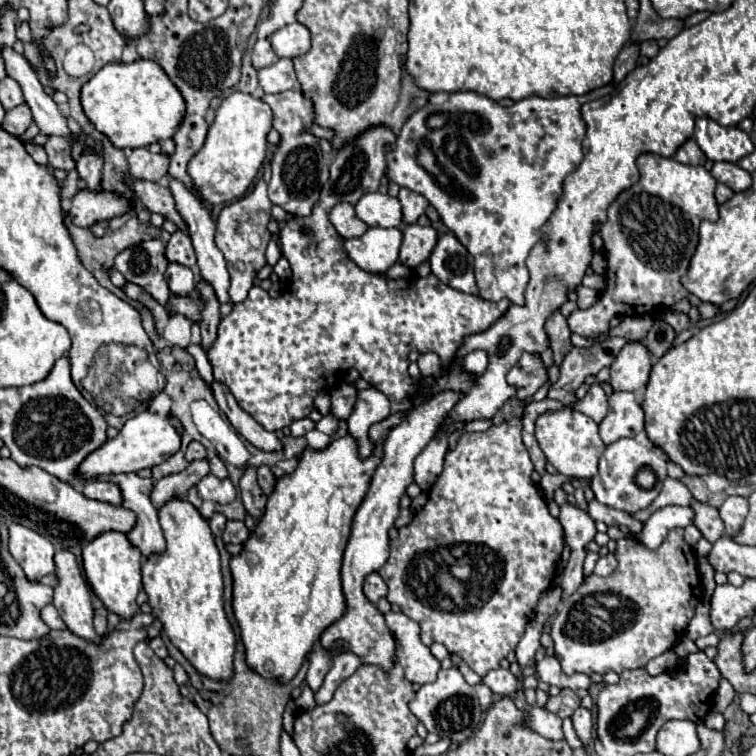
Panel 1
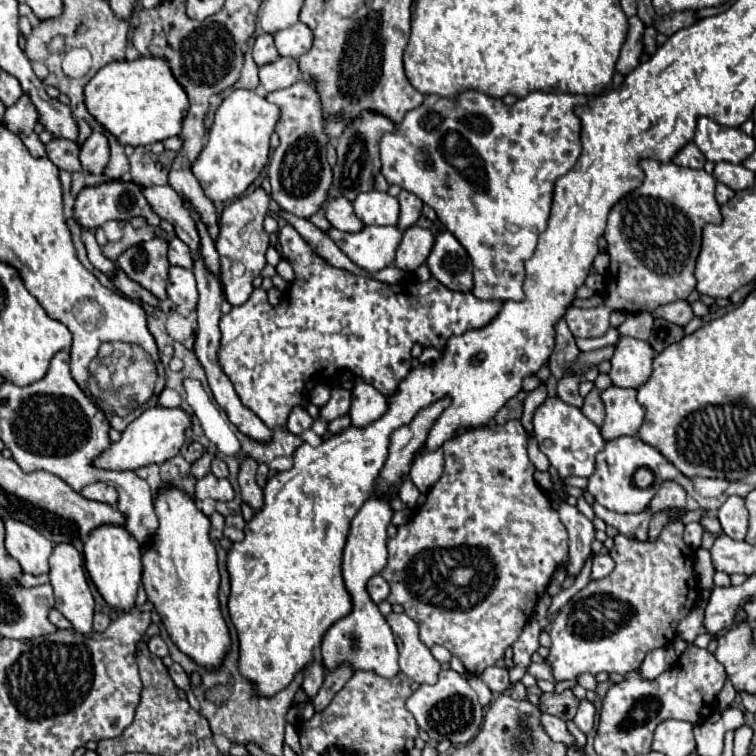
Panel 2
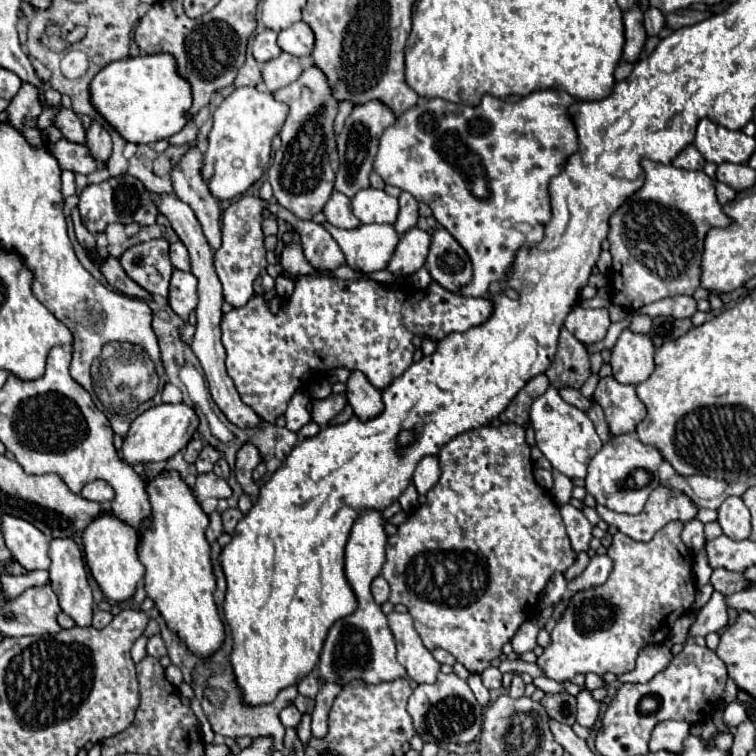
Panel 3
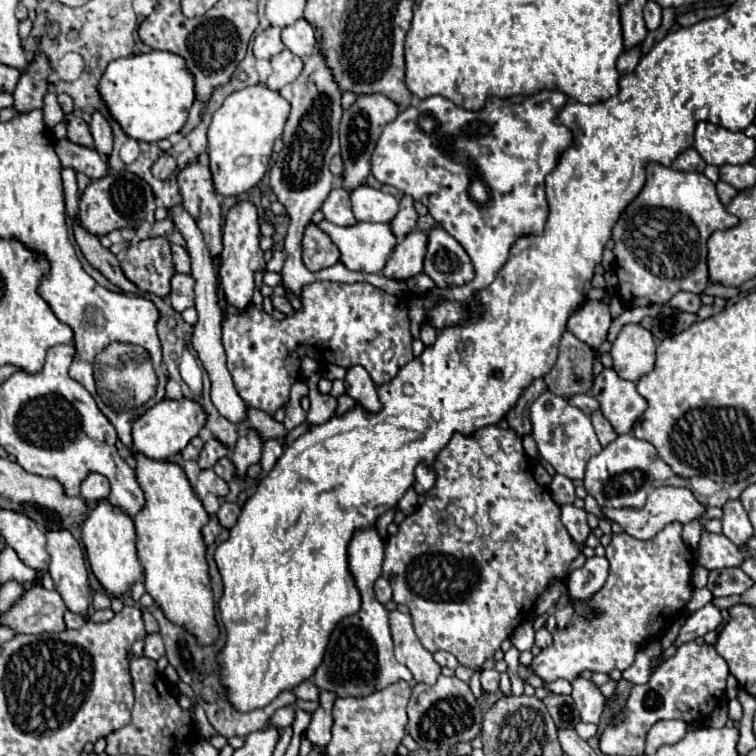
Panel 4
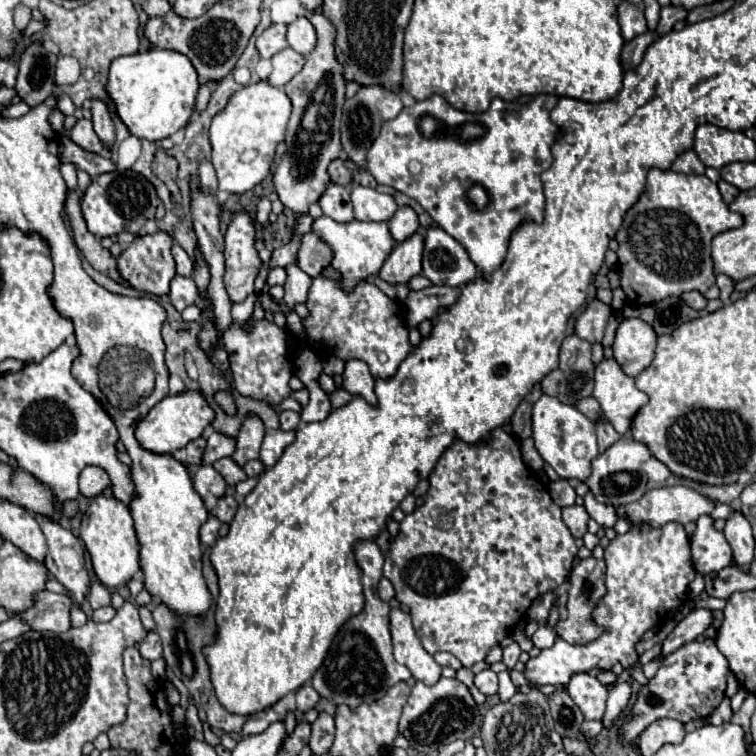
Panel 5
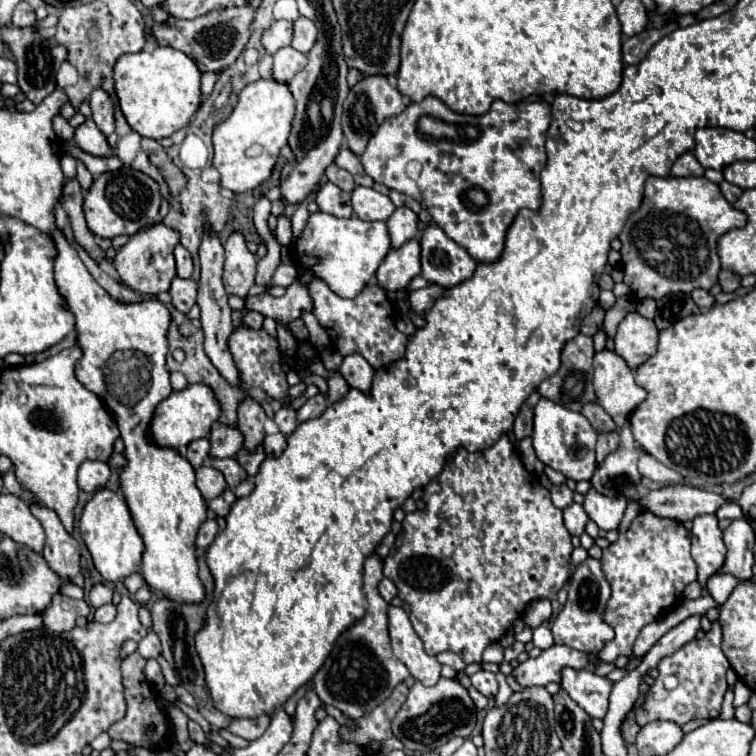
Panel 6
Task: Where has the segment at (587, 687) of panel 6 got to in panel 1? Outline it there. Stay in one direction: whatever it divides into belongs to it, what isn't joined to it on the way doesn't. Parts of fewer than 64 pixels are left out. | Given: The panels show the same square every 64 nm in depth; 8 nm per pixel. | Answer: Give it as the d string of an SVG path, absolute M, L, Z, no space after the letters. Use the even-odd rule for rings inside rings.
M578 708L572 714L572 724L574 724L574 730L576 730L578 738L582 740L582 748L588 750L588 744L592 740L592 714L590 714L590 710Z

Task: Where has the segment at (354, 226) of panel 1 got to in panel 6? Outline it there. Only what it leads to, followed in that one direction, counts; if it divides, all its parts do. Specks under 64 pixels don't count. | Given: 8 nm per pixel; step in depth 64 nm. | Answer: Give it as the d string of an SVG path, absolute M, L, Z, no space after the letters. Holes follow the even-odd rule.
M324 182L316 194L316 204L322 212L332 214L336 218L350 218L352 206L350 206L350 194L340 190L332 182Z

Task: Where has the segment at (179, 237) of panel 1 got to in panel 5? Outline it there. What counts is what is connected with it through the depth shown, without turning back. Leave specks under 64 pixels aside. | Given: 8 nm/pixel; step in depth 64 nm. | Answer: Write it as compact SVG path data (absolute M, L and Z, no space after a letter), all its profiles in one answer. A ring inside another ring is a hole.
M178 244L172 246L172 256L174 256L174 260L176 260L176 272L178 272L180 276L190 276L194 264L192 264L190 256L188 256Z

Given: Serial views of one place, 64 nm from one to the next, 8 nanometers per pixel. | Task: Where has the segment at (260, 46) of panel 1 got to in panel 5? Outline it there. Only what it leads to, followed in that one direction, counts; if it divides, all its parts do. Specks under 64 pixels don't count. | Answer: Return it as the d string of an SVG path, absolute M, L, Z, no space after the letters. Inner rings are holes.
M272 24L256 38L256 50L260 58L272 58L276 52L288 46L288 42L284 40L284 32L286 32L284 24Z

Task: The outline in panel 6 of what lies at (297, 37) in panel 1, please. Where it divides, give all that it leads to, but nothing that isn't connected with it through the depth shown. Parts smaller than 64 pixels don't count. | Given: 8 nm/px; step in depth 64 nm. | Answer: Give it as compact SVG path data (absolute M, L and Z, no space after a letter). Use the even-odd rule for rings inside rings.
M300 16L294 22L294 30L292 30L292 48L296 48L298 52L308 54L312 50L312 46L316 44L316 36L318 36L318 28L312 24L312 20Z

